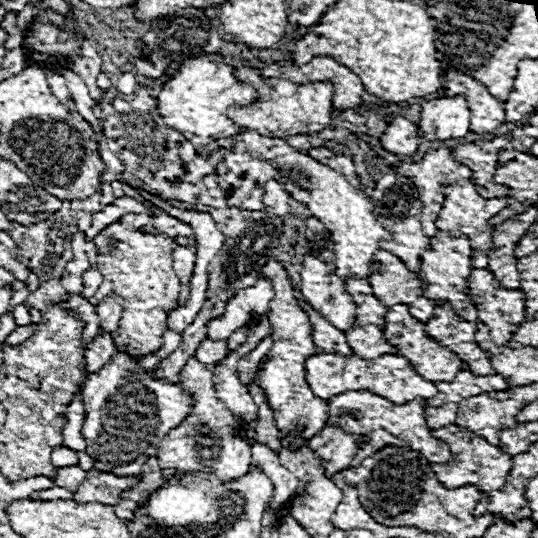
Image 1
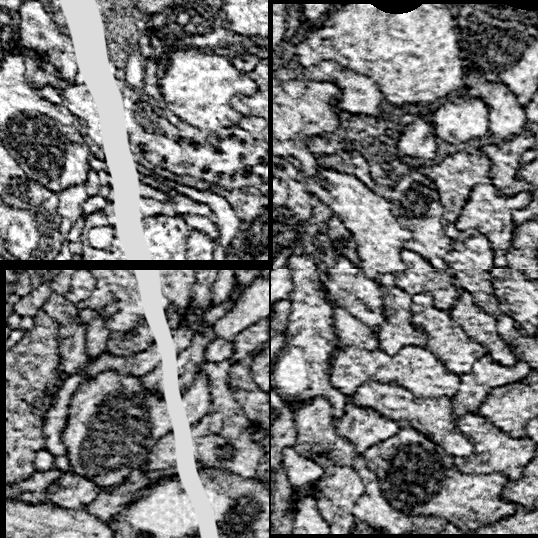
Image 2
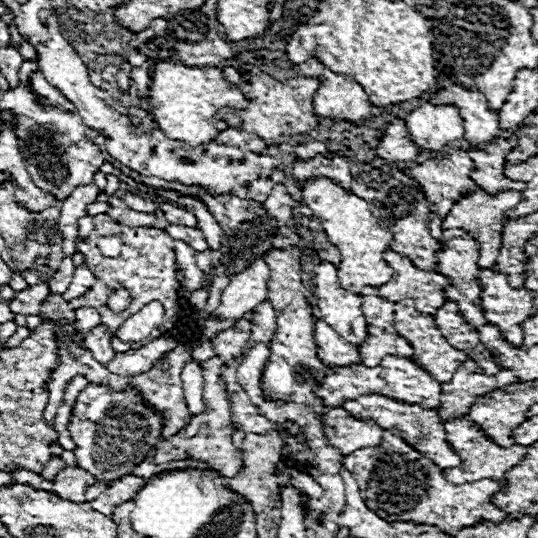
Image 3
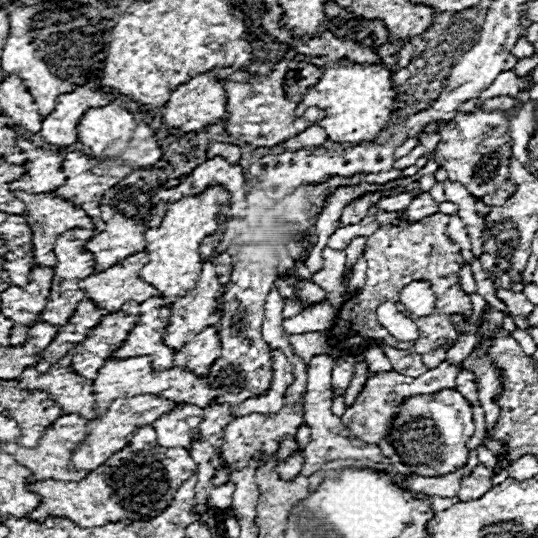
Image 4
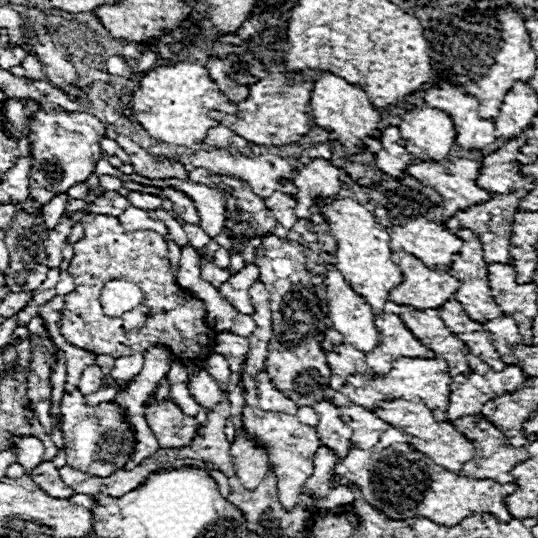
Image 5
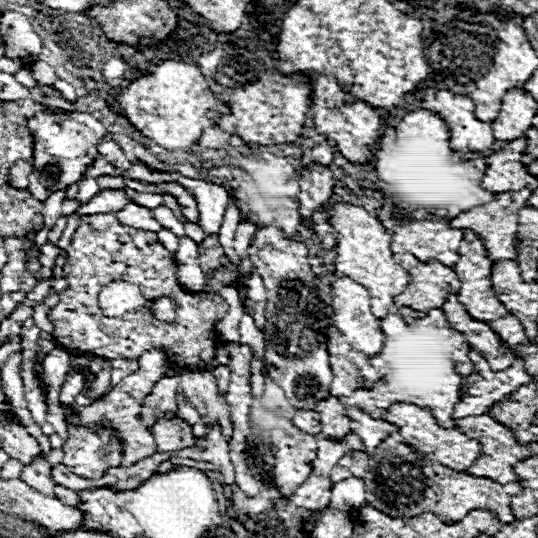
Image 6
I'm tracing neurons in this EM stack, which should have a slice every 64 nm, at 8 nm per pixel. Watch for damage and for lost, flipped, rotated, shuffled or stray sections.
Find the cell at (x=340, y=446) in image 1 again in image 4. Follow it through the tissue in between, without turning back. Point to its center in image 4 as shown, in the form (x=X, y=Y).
(x=177, y=429)

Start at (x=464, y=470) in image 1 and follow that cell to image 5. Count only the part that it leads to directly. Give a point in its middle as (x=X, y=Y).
(x=494, y=458)

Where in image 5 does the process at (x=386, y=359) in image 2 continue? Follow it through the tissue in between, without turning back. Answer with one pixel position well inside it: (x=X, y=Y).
(x=418, y=380)

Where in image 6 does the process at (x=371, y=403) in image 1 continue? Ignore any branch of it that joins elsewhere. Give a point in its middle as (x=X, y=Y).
(x=454, y=450)

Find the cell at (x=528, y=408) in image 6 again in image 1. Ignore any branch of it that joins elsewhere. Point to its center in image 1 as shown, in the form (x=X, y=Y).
(x=487, y=415)

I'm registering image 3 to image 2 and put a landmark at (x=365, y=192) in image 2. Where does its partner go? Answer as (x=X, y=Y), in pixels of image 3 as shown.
(x=346, y=192)

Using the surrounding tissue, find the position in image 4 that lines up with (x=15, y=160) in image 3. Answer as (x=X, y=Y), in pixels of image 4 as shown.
(x=522, y=160)

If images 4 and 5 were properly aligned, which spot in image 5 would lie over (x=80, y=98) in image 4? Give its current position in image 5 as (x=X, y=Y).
(x=457, y=98)

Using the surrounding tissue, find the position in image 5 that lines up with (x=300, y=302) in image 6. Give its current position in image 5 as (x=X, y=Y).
(x=300, y=302)

